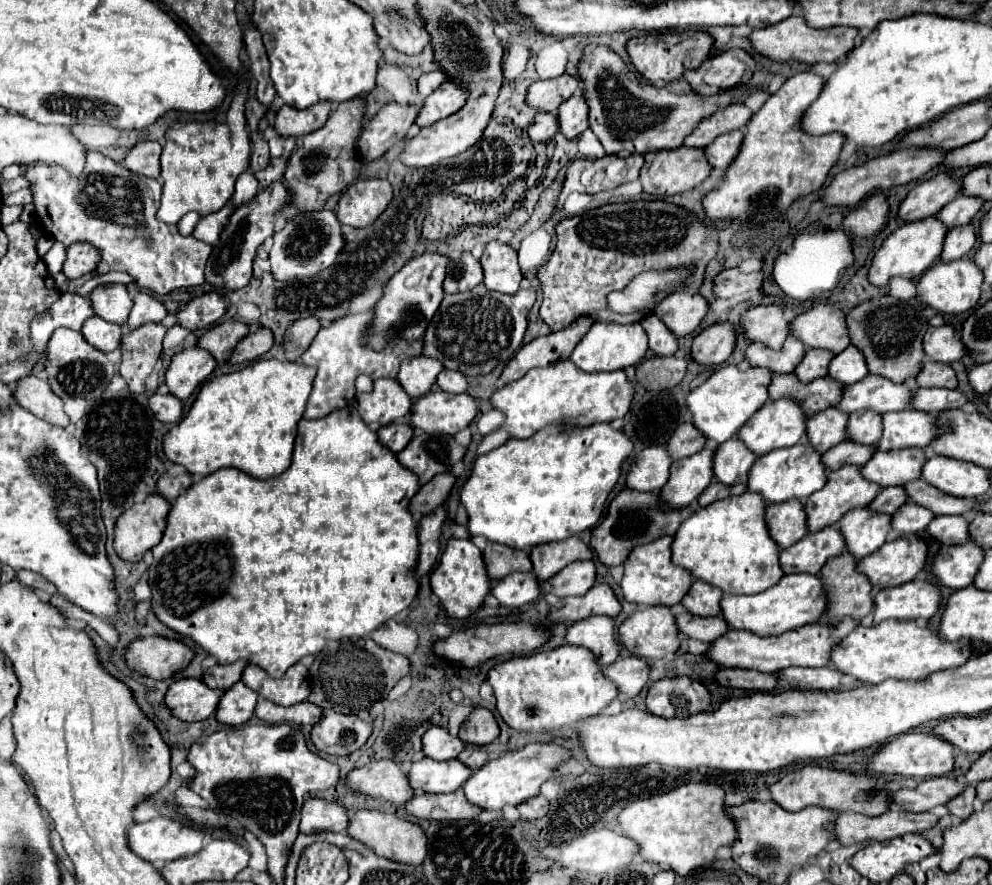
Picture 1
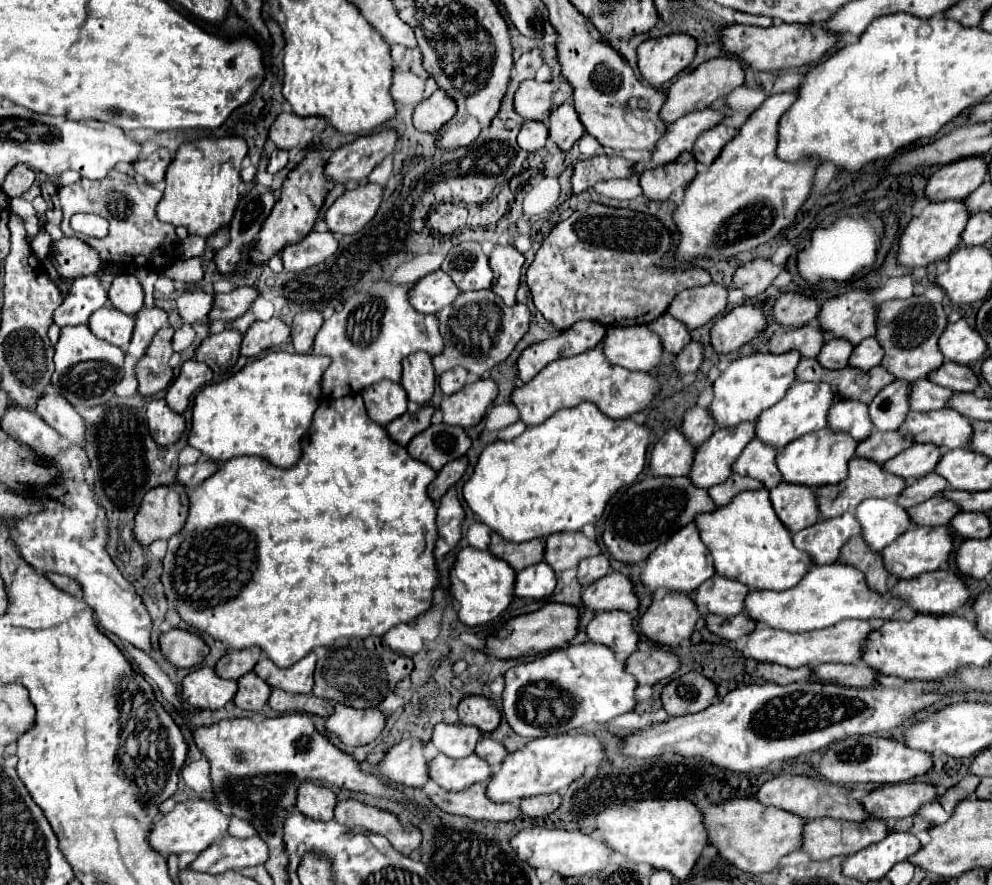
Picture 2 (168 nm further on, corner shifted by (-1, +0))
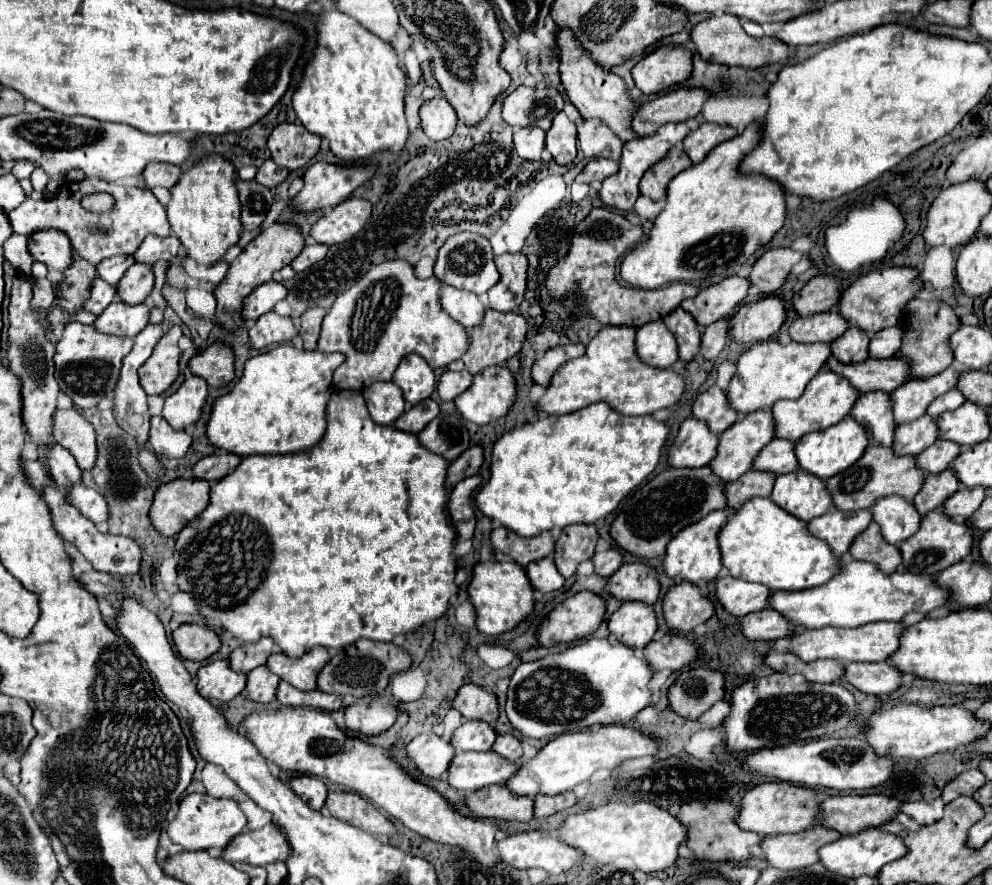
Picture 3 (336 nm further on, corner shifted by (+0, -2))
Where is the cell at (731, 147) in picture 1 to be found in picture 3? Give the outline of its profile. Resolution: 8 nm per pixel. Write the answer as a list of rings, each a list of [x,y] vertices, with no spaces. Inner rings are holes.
[[[704,122],[700,124],[698,130],[690,132],[690,136],[686,136],[686,140],[682,142],[684,148],[686,148],[686,154],[688,158],[698,164],[700,160],[706,158],[706,154],[716,148],[720,142],[726,142],[730,138],[734,138],[738,132],[730,126],[718,126],[718,124],[710,124],[710,122]]]

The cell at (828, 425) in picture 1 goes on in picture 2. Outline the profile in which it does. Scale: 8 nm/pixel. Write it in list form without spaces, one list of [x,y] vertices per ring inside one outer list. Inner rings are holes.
[[[839,400],[833,404],[827,426],[831,430],[845,430],[849,432],[857,442],[863,442],[869,438],[875,426],[871,426],[871,418],[867,414],[867,404],[855,402],[855,400]]]

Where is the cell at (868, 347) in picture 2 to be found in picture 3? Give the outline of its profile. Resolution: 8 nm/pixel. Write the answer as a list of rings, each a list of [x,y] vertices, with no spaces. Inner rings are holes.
[[[900,326],[886,328],[886,330],[880,330],[880,332],[872,334],[870,336],[870,352],[868,352],[868,356],[874,358],[874,360],[892,358],[900,348],[902,334],[904,334],[904,330]]]

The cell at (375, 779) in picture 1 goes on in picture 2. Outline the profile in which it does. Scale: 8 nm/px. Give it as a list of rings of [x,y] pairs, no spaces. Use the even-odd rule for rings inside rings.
[[[407,738],[395,744],[379,764],[381,774],[397,784],[423,788],[429,780],[427,774],[429,760],[423,756],[423,748],[425,744],[419,738]]]

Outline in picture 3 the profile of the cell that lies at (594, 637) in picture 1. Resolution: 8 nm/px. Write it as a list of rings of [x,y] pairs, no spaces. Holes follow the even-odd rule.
[[[624,602],[608,620],[608,630],[622,644],[636,652],[652,640],[656,632],[656,614],[642,602]]]

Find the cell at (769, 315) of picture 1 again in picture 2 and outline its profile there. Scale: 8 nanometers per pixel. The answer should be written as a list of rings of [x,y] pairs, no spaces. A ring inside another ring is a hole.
[[[785,292],[777,298],[773,316],[781,326],[803,326],[813,322],[819,314],[819,304],[815,296],[805,296],[799,292]]]

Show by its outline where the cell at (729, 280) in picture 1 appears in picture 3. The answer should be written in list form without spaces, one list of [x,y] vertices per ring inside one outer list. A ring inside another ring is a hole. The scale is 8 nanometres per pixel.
[[[776,248],[762,254],[748,276],[750,284],[756,286],[764,294],[774,294],[786,280],[790,268],[802,258],[800,252],[794,252],[790,248]]]

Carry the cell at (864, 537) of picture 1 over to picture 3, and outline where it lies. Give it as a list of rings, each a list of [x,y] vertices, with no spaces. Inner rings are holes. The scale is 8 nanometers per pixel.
[[[886,496],[876,500],[870,512],[874,522],[880,526],[882,538],[894,546],[918,532],[922,520],[912,502],[902,500],[900,496]]]

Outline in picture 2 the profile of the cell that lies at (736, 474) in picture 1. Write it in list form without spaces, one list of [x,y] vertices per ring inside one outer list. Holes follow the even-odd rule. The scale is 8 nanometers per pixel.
[[[755,438],[753,442],[747,444],[743,454],[735,462],[733,472],[755,478],[763,482],[765,488],[773,488],[781,482],[779,468],[775,468],[775,454],[777,454],[777,448],[767,446],[765,442]]]

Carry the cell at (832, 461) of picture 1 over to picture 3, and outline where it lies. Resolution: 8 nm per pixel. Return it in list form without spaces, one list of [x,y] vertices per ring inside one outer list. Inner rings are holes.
[[[922,416],[914,422],[900,424],[894,432],[892,450],[898,456],[918,456],[918,452],[922,452],[924,448],[928,448],[930,444],[936,442],[936,438],[938,438],[936,430],[938,428],[936,428],[932,416]]]

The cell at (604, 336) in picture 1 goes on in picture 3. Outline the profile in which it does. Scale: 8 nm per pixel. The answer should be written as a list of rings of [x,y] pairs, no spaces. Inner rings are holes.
[[[662,320],[650,322],[636,330],[638,358],[654,368],[670,368],[678,360],[674,336],[664,328]]]

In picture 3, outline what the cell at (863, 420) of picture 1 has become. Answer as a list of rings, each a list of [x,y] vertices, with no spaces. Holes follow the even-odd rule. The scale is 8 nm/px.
[[[946,368],[944,372],[932,376],[932,378],[912,378],[904,382],[900,388],[896,388],[890,394],[890,404],[892,404],[892,414],[896,424],[912,422],[920,416],[926,414],[928,404],[938,398],[940,394],[952,390],[958,380],[958,370],[956,368]]]

